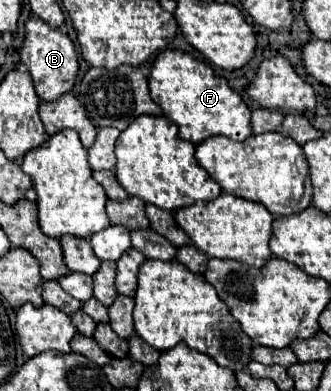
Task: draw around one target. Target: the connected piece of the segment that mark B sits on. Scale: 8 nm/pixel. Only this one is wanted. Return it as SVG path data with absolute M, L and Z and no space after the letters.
M30 17L26 21L26 39L20 49L20 59L30 69L36 93L42 101L56 101L58 97L68 93L76 83L80 65L78 65L78 53L72 39L38 17Z

